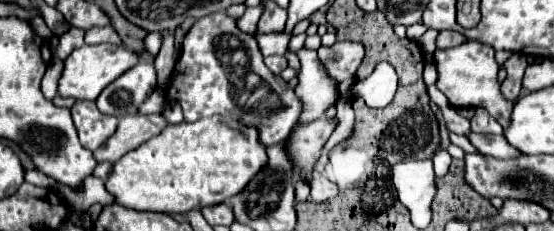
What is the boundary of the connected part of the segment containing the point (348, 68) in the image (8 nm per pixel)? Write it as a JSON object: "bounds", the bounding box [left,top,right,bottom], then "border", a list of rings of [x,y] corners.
{"bounds":[319,42,365,82],"border":[[[335,42],[329,48],[319,48],[319,60],[329,70],[329,76],[333,76],[337,82],[357,74],[363,54],[365,50],[361,42]]]}

